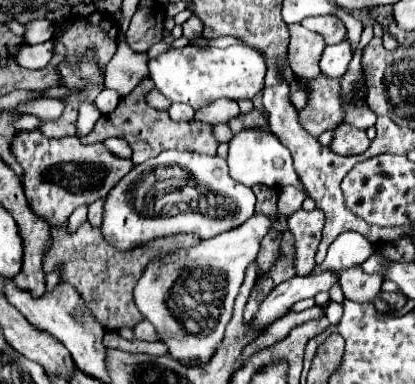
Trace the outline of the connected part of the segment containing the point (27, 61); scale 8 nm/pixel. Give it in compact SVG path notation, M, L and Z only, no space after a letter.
M53 39L37 45L23 45L19 50L16 61L26 69L41 69L51 60L53 55Z

